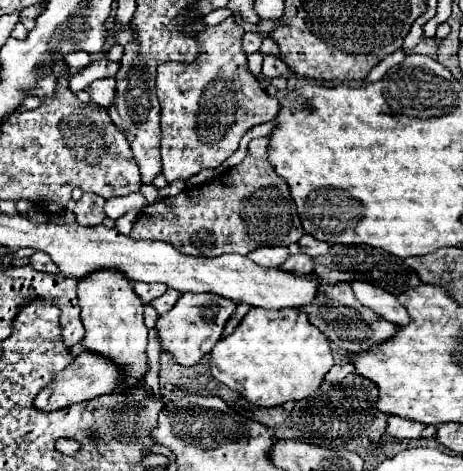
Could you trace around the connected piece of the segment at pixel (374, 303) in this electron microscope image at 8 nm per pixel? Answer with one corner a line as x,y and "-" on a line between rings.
350,283
356,299
366,305
368,309
372,309
376,315
404,327
410,321
410,315
406,313
406,309
398,303
398,299
392,293
382,291
380,287
372,287
368,283

